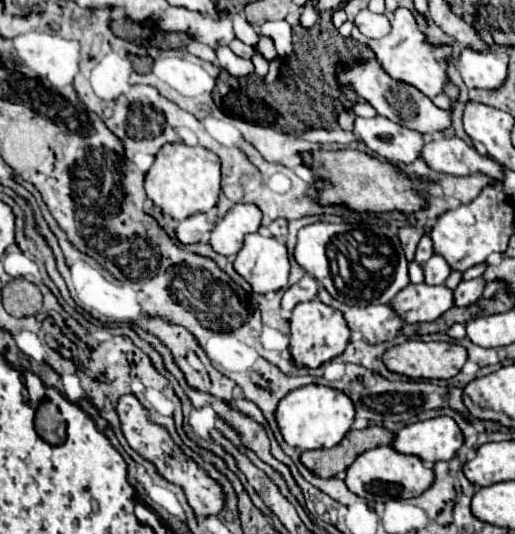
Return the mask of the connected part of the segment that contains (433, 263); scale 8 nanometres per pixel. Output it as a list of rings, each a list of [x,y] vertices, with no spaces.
[[[431,256],[425,264],[423,264],[423,276],[425,276],[425,284],[443,284],[447,280],[447,276],[451,274],[449,264],[445,262],[445,258],[441,256]]]

